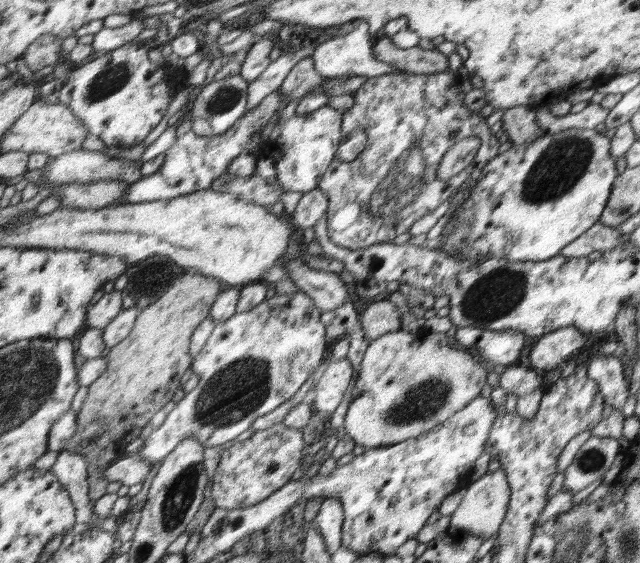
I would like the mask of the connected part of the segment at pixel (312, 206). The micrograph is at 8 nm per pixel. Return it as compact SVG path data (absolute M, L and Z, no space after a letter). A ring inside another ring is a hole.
M319 188L302 194L298 205L292 213L292 219L301 229L312 228L313 225L326 213L328 196Z

